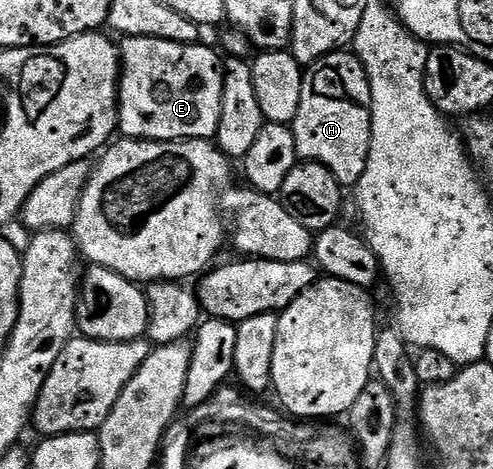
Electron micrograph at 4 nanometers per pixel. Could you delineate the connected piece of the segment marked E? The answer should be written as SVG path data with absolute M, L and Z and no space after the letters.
M136 36L122 37L118 45L119 62L121 71L119 74L119 126L118 131L124 137L132 140L211 140L215 135L217 126L221 122L221 90L223 89L223 66L218 51L206 48L206 43L178 44L177 42L165 42L161 38L137 38Z

